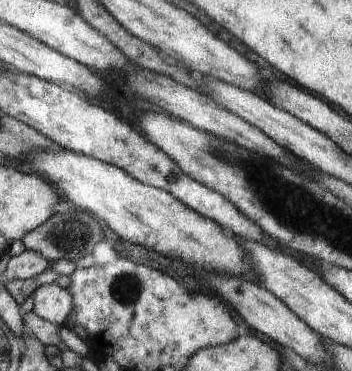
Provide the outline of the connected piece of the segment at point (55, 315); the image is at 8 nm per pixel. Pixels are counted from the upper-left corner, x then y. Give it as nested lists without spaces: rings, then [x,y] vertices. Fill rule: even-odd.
[[[54,282],[42,285],[34,294],[34,309],[46,320],[65,326],[75,310],[75,296]]]

